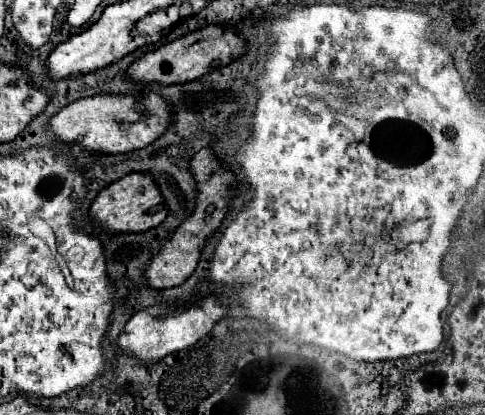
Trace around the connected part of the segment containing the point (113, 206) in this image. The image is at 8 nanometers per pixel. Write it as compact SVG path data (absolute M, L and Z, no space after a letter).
M129 174L109 186L105 186L89 208L89 218L95 226L109 232L143 232L161 224L167 216L165 200L153 180L145 174Z

